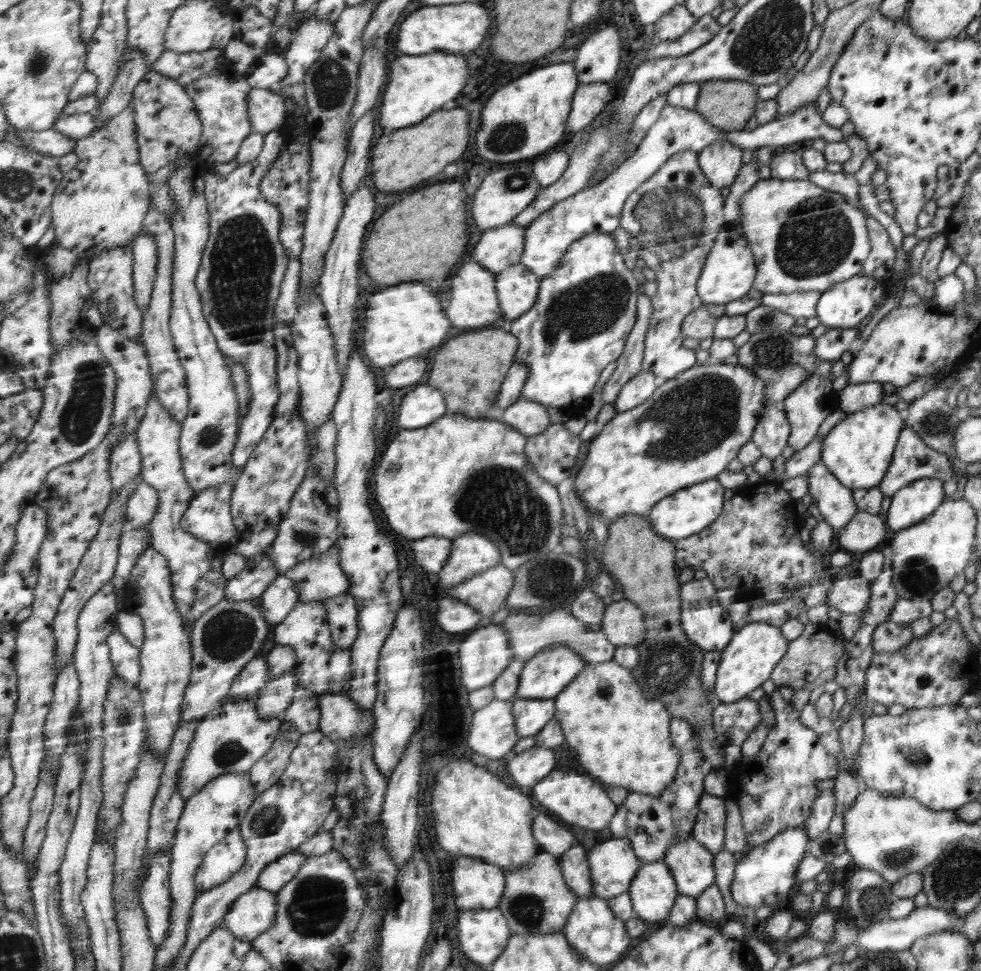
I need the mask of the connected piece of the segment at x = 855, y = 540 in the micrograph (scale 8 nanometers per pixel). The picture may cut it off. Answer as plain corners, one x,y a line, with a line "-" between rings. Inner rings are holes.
858,511
844,529
837,530
837,546
852,553
866,553
876,549
888,537
883,515

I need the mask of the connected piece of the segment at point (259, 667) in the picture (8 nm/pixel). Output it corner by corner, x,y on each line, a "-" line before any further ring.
266,656
254,658
240,670
229,696
234,701
242,701
242,699
255,700
256,695
260,693
261,688
264,688
269,680
270,669
268,669

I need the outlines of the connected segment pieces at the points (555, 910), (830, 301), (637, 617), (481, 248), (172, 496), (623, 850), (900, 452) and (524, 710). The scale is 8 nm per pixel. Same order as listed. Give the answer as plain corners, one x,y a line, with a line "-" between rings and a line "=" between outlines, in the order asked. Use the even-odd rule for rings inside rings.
542,850
528,866
505,870
506,886
498,909
508,919
510,930
516,934
560,933
576,908
578,896
565,882
560,858
=
858,275
857,277
850,277
849,280
839,282
834,285
832,289
828,289
821,293
821,296
816,305
816,316
820,323
827,326
827,328
854,328
856,324
860,324
872,310
874,302
870,292
874,290
876,282
874,277
=
625,599
613,602
605,609
600,628
615,647
636,647
646,638
645,612
=
516,223
488,229
476,244
472,258
488,271
498,274
519,264
524,252
525,226
=
154,388
146,418
138,430
145,482
154,486
161,495
161,510
156,514
149,529
153,533
153,548
167,556
167,560
170,561
178,609
185,622
195,625
206,612
227,599
231,580
222,573
224,558
223,554
219,553
221,549
212,544
205,544
202,539
183,528
184,515
195,499
194,490
184,473
181,454
183,423
178,422
166,410
166,406
156,396
156,391
158,390
=
612,837
588,850
594,895
606,900
627,892
640,872
640,859
626,838
=
906,425
906,428
901,430
896,452
893,454
893,463
878,488
884,496
892,497
894,494
898,493
898,490
922,478
941,479
943,482
946,482
956,477
950,459
941,452
934,450
933,447
930,447
920,437
917,431
912,429
910,425
=
513,699
513,713
516,715
517,733
520,737
534,736
556,716
554,699

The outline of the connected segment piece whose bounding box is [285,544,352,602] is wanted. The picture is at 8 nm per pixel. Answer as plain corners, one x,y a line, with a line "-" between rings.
334,544
333,549
326,550
326,553
317,554
294,565
285,575
297,582
301,602
348,595
352,586
348,581
350,577
342,571
340,548
337,544

